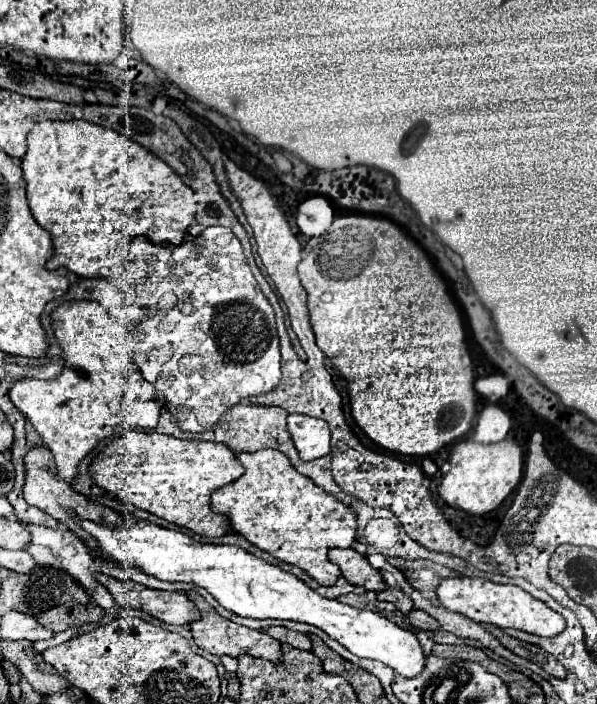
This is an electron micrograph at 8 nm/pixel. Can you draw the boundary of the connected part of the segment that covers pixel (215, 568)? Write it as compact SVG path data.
M67 510L75 524L79 524L89 536L99 544L99 554L107 560L115 560L123 566L135 566L141 572L169 582L191 582L205 588L225 610L249 616L249 618L279 618L295 620L321 628L327 636L345 646L351 654L361 658L379 660L393 668L399 676L415 678L427 666L427 656L417 640L417 636L393 624L391 620L371 612L359 610L339 600L329 600L319 596L315 590L305 586L291 572L271 566L261 558L245 552L241 546L215 546L191 540L179 530L161 528L147 520L137 520L131 526L103 526L93 520L81 520L75 512Z

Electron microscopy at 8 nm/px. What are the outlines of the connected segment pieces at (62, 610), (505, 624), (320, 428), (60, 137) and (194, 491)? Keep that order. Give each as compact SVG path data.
M67 602L61 606L55 606L47 612L41 612L39 616L35 616L43 628L51 628L53 632L65 630L69 626L83 626L83 624L97 624L103 618L103 608L95 606L95 604L75 604L75 602Z
M455 576L455 578L441 580L437 588L437 598L451 612L459 612L475 622L487 622L499 628L517 628L517 630L525 630L525 632L531 632L537 636L549 636L549 638L557 636L565 628L565 620L561 614L547 608L547 604L543 604L541 600L535 600L529 592L513 584L497 584L483 578Z
M289 414L287 430L301 460L315 460L329 454L329 426L325 420L307 414Z
M43 120L31 128L27 142L29 146L21 158L21 168L27 184L29 210L51 234L53 242L53 256L45 264L47 270L65 266L77 276L103 278L125 258L127 244L135 236L147 236L155 244L183 242L183 236L195 218L195 192L153 152L115 130L85 120Z
M127 432L109 442L105 450L93 458L89 474L99 488L117 496L122 503L147 510L199 536L215 538L227 532L229 520L209 510L209 496L217 488L237 480L243 468L235 460L235 454L219 442L179 440L157 432Z

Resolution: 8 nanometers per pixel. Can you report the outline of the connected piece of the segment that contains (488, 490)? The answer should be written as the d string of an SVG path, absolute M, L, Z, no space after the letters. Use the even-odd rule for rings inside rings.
M505 438L495 444L461 440L453 446L449 464L451 464L449 474L437 486L439 496L449 506L459 508L467 514L487 514L495 510L519 484L523 476L523 450L511 438Z

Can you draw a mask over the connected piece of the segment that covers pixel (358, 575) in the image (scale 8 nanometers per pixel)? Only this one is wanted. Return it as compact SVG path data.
M331 548L329 552L329 560L333 564L337 564L341 568L341 576L349 580L349 584L353 586L361 586L365 590L383 590L385 582L379 574L379 570L375 570L367 558L359 552L355 552L353 548Z

